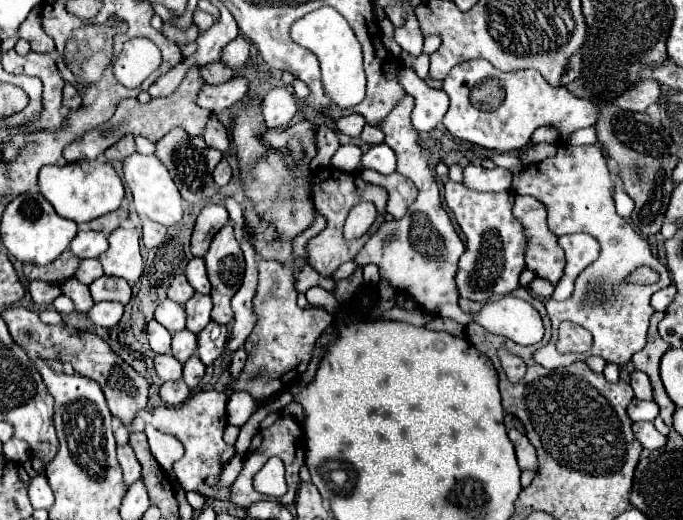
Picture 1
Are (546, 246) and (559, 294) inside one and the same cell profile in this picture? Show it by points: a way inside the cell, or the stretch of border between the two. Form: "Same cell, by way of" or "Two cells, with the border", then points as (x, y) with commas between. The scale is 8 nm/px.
Two cells, with the border (555, 286), (560, 282), (565, 270), (565, 253), (560, 248), (560, 246), (558, 246), (557, 237)

